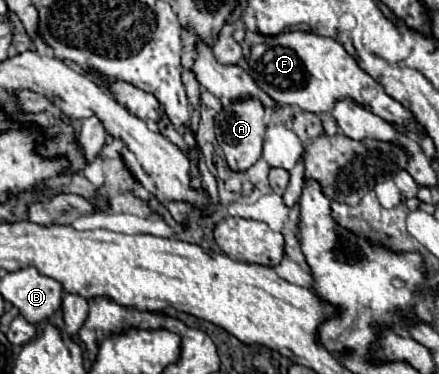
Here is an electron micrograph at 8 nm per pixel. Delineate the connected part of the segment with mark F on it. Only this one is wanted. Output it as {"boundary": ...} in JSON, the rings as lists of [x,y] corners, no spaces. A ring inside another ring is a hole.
{"boundary":[[[287,32],[279,36],[267,36],[263,44],[251,48],[249,56],[249,74],[255,84],[269,94],[277,104],[287,104],[301,108],[303,112],[329,112],[333,102],[343,98],[353,98],[357,104],[367,106],[373,114],[381,116],[387,122],[397,122],[407,126],[419,136],[413,116],[397,100],[387,96],[383,86],[373,80],[365,70],[359,68],[357,60],[347,54],[343,44],[327,36],[307,34],[307,32]],[[373,88],[371,98],[363,98],[363,90]]]}

